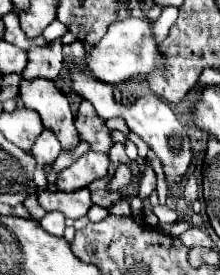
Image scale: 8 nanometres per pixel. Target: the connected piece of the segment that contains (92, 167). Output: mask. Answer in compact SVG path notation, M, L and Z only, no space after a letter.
M86 152L72 166L58 172L56 188L62 192L72 192L104 176L108 176L108 156L100 152Z

